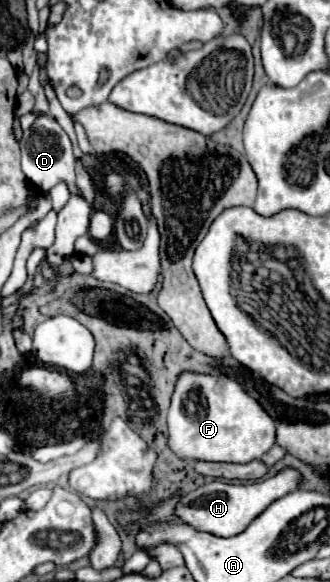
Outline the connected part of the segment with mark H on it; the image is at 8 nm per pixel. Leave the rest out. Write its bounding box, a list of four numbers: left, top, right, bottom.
[175,467,303,537]

